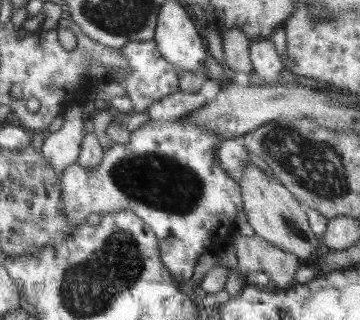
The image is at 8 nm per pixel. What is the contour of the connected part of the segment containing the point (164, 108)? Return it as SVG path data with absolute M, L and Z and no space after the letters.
M176 91L174 94L158 99L148 108L148 116L152 119L178 119L186 113L206 105L206 98L198 93Z

